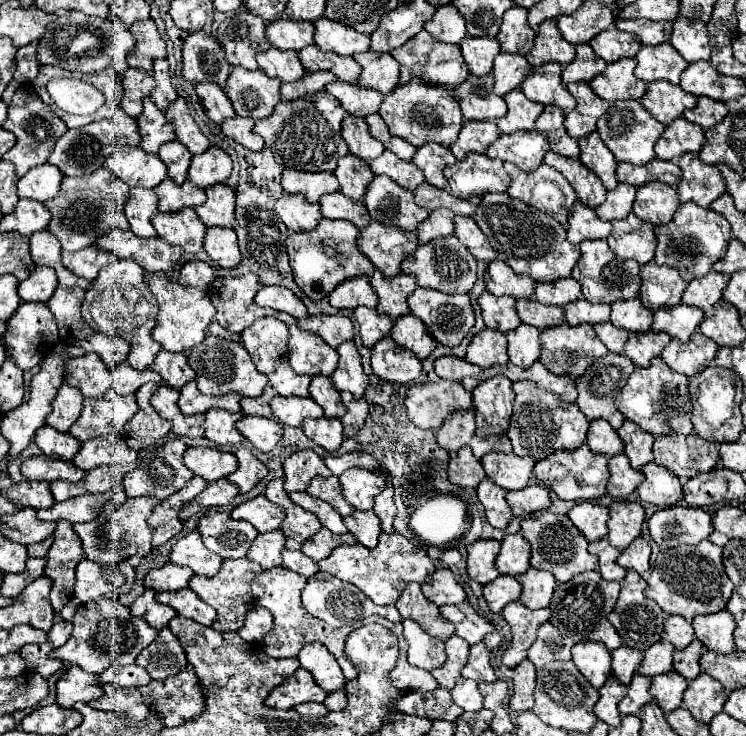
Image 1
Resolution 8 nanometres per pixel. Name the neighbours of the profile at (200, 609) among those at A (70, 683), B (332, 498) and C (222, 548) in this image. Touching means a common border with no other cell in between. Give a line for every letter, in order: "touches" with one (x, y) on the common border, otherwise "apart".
A: apart
B: apart
C: apart

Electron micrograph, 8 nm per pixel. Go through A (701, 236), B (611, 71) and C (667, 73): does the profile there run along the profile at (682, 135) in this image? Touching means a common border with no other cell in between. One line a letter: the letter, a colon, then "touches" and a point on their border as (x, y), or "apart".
A: apart
B: apart
C: apart

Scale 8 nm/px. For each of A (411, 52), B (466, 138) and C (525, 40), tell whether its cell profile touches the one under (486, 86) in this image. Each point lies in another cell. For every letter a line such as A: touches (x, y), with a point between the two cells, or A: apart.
A: touches (462, 82)
B: touches (480, 119)
C: apart

